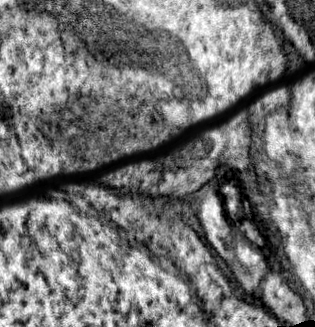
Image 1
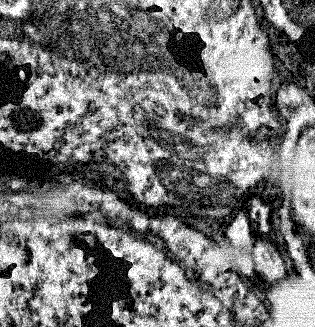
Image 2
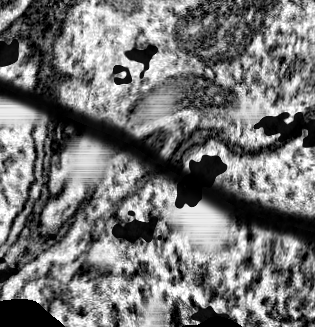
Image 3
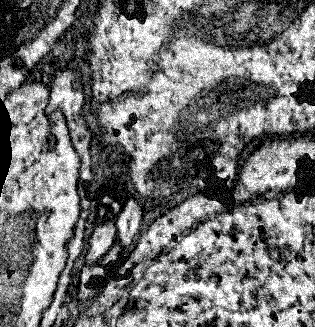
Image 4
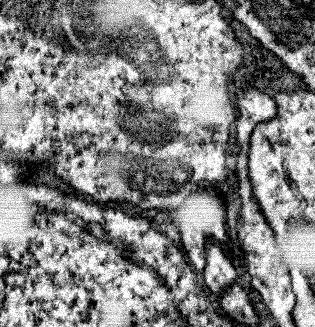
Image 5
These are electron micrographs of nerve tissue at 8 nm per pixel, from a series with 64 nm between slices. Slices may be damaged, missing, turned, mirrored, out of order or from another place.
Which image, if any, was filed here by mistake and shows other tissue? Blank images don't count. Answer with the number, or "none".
none

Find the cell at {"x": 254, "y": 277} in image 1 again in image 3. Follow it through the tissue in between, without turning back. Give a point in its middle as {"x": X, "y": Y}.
{"x": 62, "y": 167}

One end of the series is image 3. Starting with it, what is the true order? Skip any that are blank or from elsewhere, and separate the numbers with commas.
3, 4, 2, 5, 1

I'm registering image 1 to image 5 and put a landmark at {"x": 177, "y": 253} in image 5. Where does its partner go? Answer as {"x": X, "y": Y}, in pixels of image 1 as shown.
{"x": 193, "y": 234}

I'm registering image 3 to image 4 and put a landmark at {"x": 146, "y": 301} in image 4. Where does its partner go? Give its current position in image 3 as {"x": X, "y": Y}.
{"x": 107, "y": 264}

